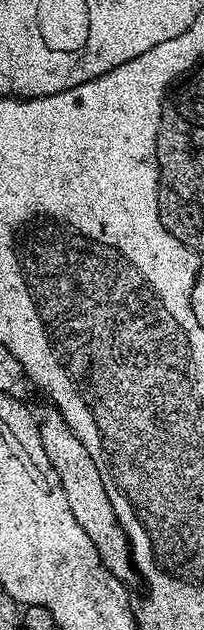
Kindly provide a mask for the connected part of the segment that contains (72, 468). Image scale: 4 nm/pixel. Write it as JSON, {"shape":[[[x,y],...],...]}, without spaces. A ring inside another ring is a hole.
{"shape":[[[49,408],[45,415],[40,415],[39,425],[47,460],[51,460],[63,484],[67,504],[71,504],[71,516],[75,516],[75,520],[79,520],[79,528],[83,528],[83,532],[91,536],[91,544],[95,544],[103,565],[121,582],[136,583],[139,575],[133,556],[129,552],[129,537],[119,524],[119,516],[115,516],[111,496],[103,485],[103,476],[99,476],[99,467],[91,457],[91,452],[85,446],[84,440],[79,440],[79,436],[71,432],[71,428],[55,408]]]}

